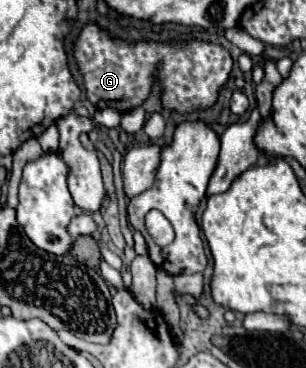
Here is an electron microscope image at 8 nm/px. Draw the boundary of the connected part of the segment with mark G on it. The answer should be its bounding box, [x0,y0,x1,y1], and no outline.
[74,24,234,112]

